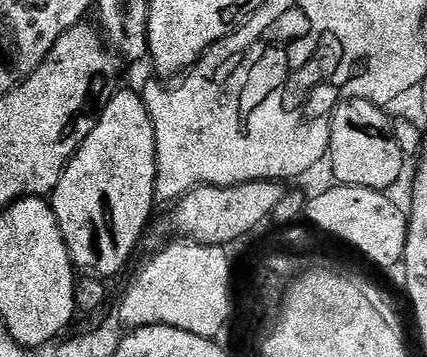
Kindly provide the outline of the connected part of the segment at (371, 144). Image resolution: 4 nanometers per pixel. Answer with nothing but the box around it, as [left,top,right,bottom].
[329,101,404,191]

